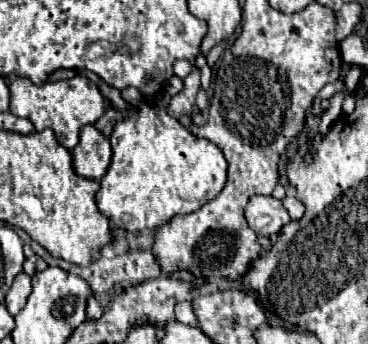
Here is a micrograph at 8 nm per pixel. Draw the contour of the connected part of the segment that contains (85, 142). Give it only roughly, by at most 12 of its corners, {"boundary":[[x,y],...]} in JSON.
{"boundary":[[94,125],[72,149],[76,175],[100,181],[112,149]]}

